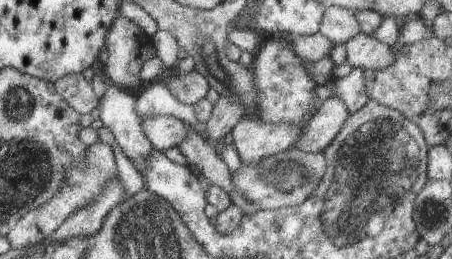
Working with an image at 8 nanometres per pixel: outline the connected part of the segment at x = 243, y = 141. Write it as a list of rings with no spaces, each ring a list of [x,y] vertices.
[[[248,114],[247,116],[244,116],[243,118],[240,118],[238,120],[238,123],[235,123],[233,125],[233,128],[231,129],[232,132],[232,137],[234,139],[234,147],[236,147],[236,151],[238,151],[238,155],[241,159],[241,163],[247,166],[251,166],[252,164],[259,164],[260,162],[264,161],[264,159],[266,159],[268,156],[273,156],[282,152],[285,152],[288,149],[291,149],[291,145],[296,141],[299,140],[299,135],[300,132],[304,132],[304,129],[306,129],[307,127],[307,123],[309,122],[309,119],[306,122],[303,122],[302,126],[294,126],[294,125],[288,125],[288,124],[278,124],[278,125],[274,125],[274,124],[263,124],[258,118],[251,117],[250,114]]]

